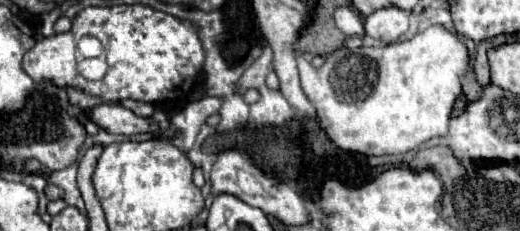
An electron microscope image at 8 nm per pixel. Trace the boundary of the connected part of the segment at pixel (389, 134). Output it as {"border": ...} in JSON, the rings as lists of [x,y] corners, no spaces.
{"border":[[[430,26],[418,32],[414,38],[388,44],[382,48],[340,48],[324,54],[326,62],[322,66],[312,66],[308,60],[300,58],[298,70],[302,80],[302,90],[316,108],[316,118],[320,128],[328,138],[346,152],[360,152],[364,156],[384,156],[384,154],[404,154],[418,148],[422,142],[444,136],[448,132],[448,118],[456,98],[462,94],[460,76],[470,68],[468,50],[462,38],[442,26]]]}

